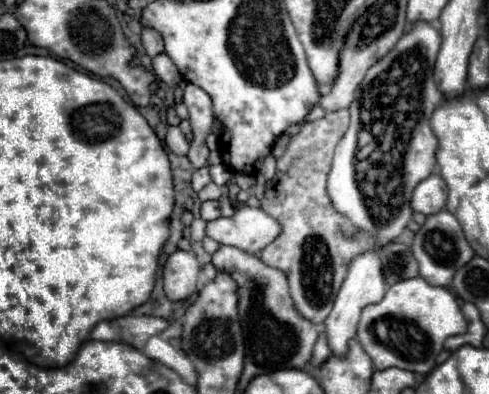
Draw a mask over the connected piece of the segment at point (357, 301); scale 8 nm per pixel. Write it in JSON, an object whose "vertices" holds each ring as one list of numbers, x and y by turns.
{"vertices":[[365,252,357,258,351,260,349,264,349,274,341,286,341,292,335,300,335,306,331,310,331,314,327,316,327,320,323,322,325,326,325,334,327,334,327,344,331,348,331,352,335,356,343,356,349,350,349,342,355,338,357,332,357,324,359,324,359,314,363,312,363,306,369,306,371,302,379,302,379,298,383,298,385,294,385,280,381,274,381,262,379,262,379,254,373,252]]}

